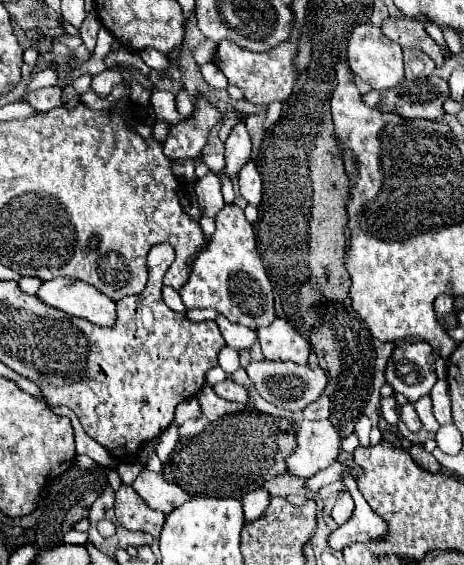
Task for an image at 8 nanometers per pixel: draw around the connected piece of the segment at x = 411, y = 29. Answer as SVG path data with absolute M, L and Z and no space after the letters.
M388 17L382 23L382 33L388 35L392 41L396 41L402 49L412 47L412 49L420 49L424 51L438 67L444 65L444 53L442 49L434 43L434 39L424 31L424 25L414 21L414 19L394 19Z

